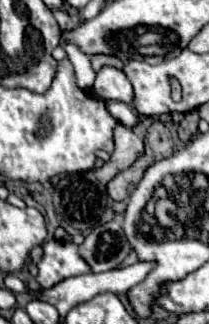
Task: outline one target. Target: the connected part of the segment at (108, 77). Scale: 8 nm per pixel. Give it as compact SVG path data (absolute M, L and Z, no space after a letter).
M103 66L97 72L97 80L95 80L95 92L99 98L103 100L119 100L125 104L131 104L133 100L133 88L129 84L129 80L125 78L125 74L113 66Z

